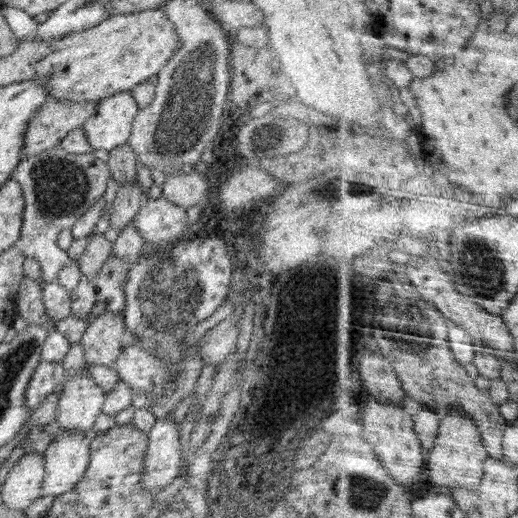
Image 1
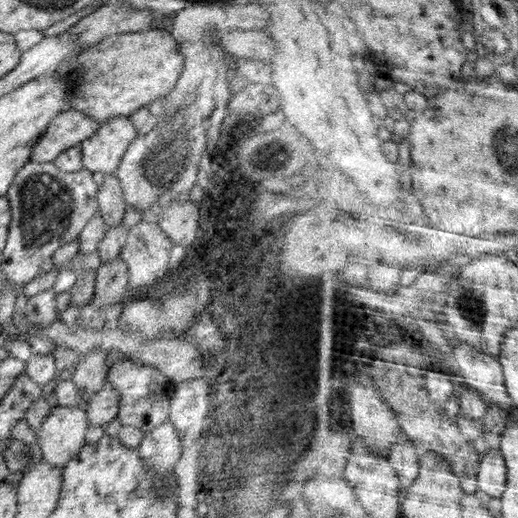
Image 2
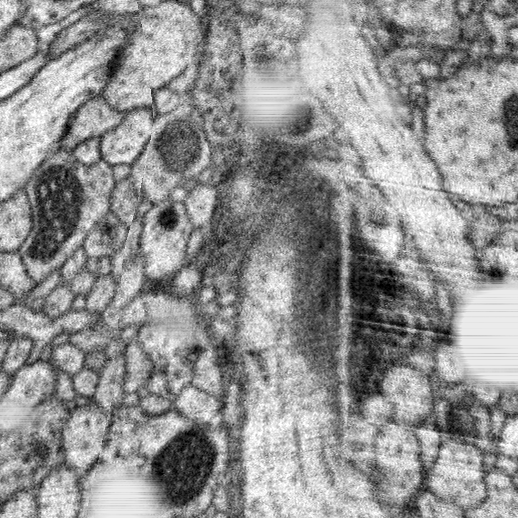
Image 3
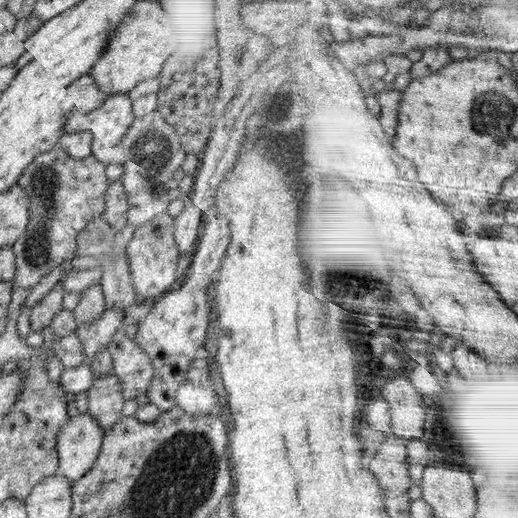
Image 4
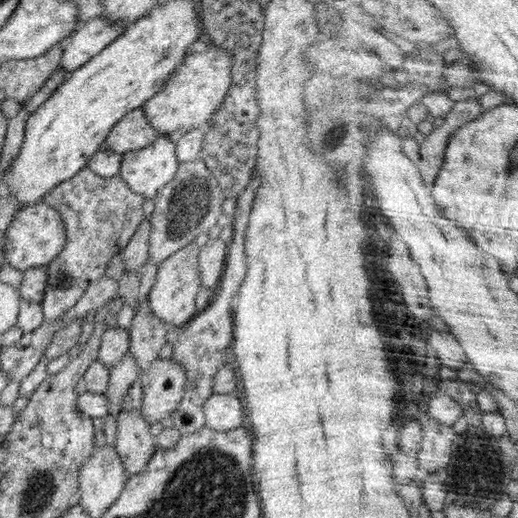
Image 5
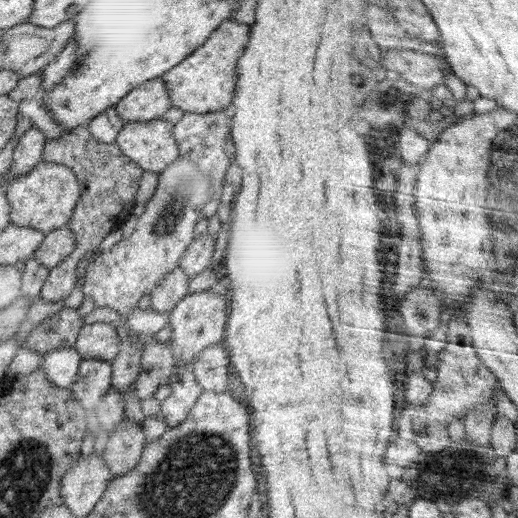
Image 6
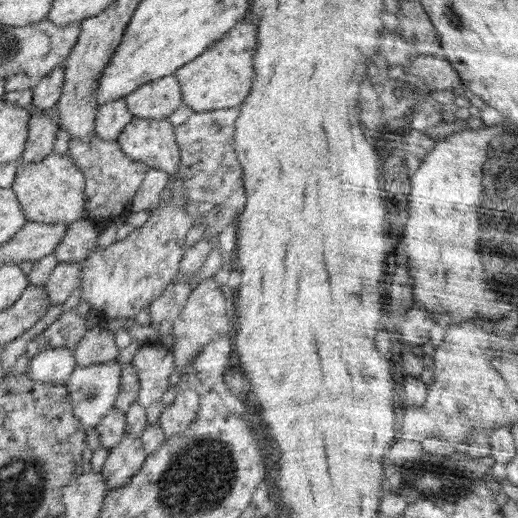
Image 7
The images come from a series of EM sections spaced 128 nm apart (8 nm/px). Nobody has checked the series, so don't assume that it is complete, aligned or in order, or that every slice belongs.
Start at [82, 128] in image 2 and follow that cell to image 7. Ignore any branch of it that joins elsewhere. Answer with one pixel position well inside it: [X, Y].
[159, 100]

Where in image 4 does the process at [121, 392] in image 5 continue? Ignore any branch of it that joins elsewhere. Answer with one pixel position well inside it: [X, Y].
[96, 338]

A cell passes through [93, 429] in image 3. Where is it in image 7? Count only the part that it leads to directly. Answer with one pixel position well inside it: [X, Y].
[84, 497]

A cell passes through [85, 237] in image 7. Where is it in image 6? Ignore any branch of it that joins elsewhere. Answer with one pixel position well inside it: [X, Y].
[56, 246]

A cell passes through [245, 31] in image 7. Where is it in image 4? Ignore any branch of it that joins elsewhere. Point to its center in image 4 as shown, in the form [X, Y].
[148, 35]

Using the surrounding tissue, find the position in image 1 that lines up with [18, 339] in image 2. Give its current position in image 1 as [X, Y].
[36, 324]

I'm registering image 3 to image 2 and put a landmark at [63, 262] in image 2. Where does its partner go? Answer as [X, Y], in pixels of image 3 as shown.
[79, 253]

